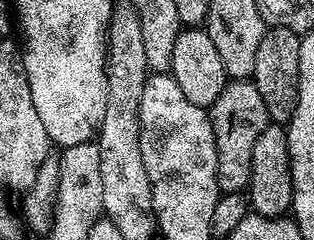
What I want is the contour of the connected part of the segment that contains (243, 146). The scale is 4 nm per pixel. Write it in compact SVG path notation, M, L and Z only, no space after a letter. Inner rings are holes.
M233 79L223 87L219 99L208 110L210 122L214 127L215 147L218 149L218 187L222 194L242 193L249 188L251 155L255 143L263 131L271 124L263 95L251 79Z

